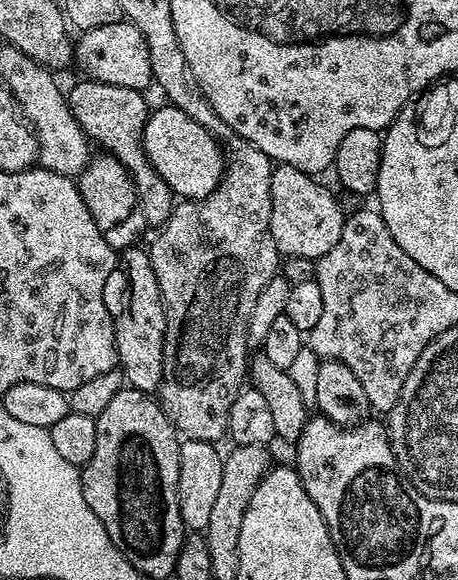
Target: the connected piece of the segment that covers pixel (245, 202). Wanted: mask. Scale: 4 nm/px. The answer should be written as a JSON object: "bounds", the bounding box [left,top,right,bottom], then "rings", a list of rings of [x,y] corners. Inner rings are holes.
{"bounds":[147,136,279,444],"rings":[[[236,136],[230,137],[230,142],[228,146],[227,142],[227,158],[228,162],[225,167],[225,172],[221,176],[221,182],[216,188],[214,188],[210,194],[205,198],[195,198],[192,200],[181,200],[176,203],[171,212],[171,216],[167,221],[165,221],[164,226],[160,227],[156,231],[157,234],[153,238],[153,243],[147,246],[149,252],[149,259],[151,260],[151,268],[155,268],[155,276],[159,280],[159,292],[161,293],[161,299],[165,305],[165,347],[163,348],[163,376],[161,377],[161,388],[159,391],[159,401],[161,404],[161,410],[169,417],[169,422],[173,426],[174,430],[177,431],[178,435],[184,436],[186,439],[194,438],[200,442],[212,442],[214,444],[220,443],[220,438],[224,439],[229,432],[229,417],[231,416],[231,404],[235,400],[238,390],[242,389],[243,383],[247,378],[247,354],[245,358],[245,350],[247,351],[247,339],[245,333],[241,331],[241,326],[239,324],[231,324],[231,330],[229,330],[229,254],[233,254],[235,258],[241,258],[243,260],[243,266],[249,268],[249,264],[253,264],[253,282],[255,286],[263,287],[265,286],[267,280],[273,278],[274,274],[278,273],[279,270],[279,255],[277,252],[277,245],[275,240],[271,236],[271,228],[269,227],[269,221],[271,220],[271,176],[273,175],[274,163],[267,157],[263,152],[259,152],[259,148],[255,148],[251,143],[246,142],[245,139]]]}

